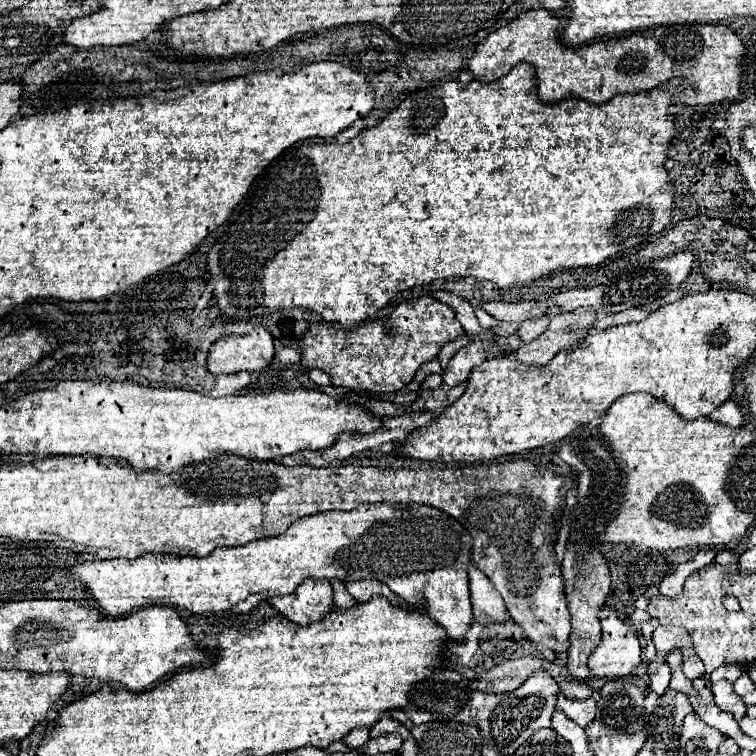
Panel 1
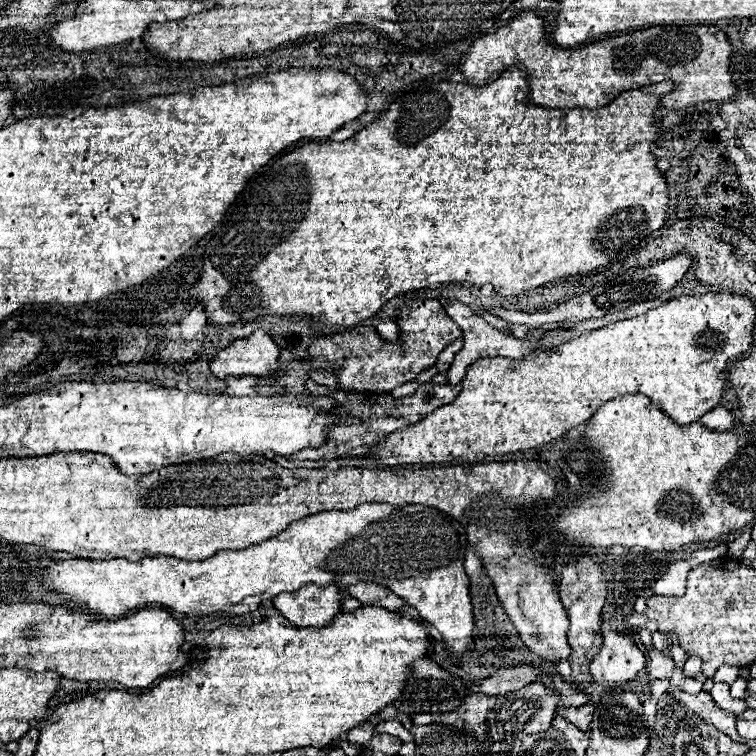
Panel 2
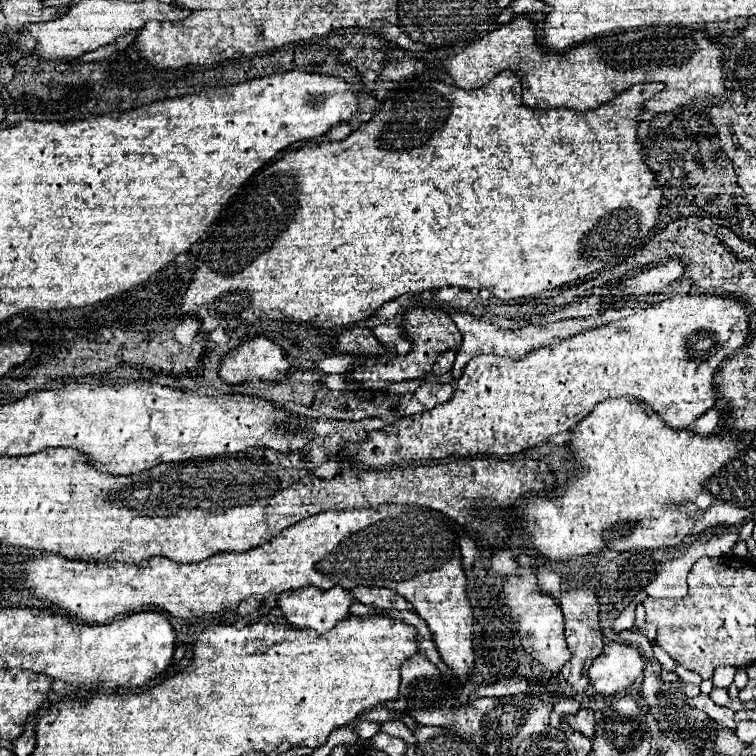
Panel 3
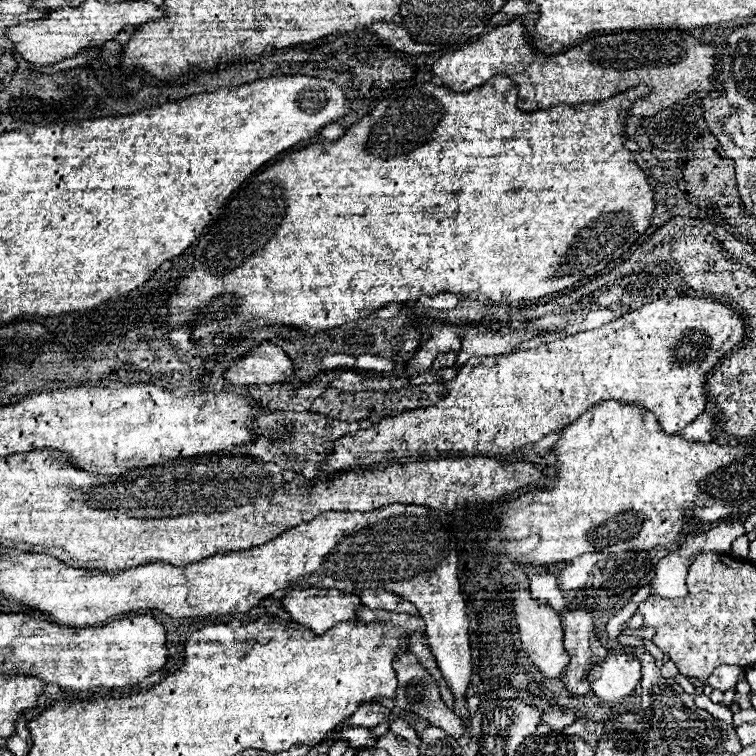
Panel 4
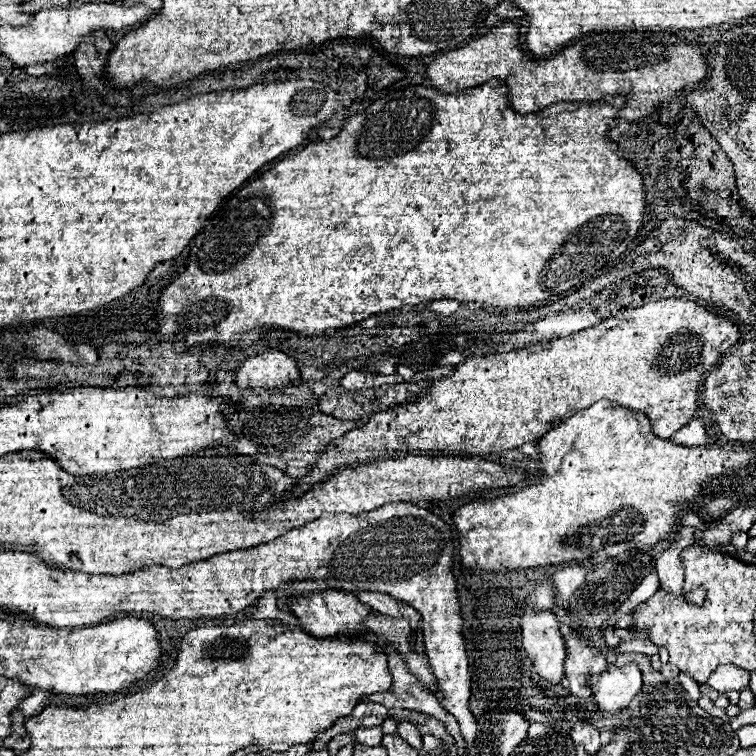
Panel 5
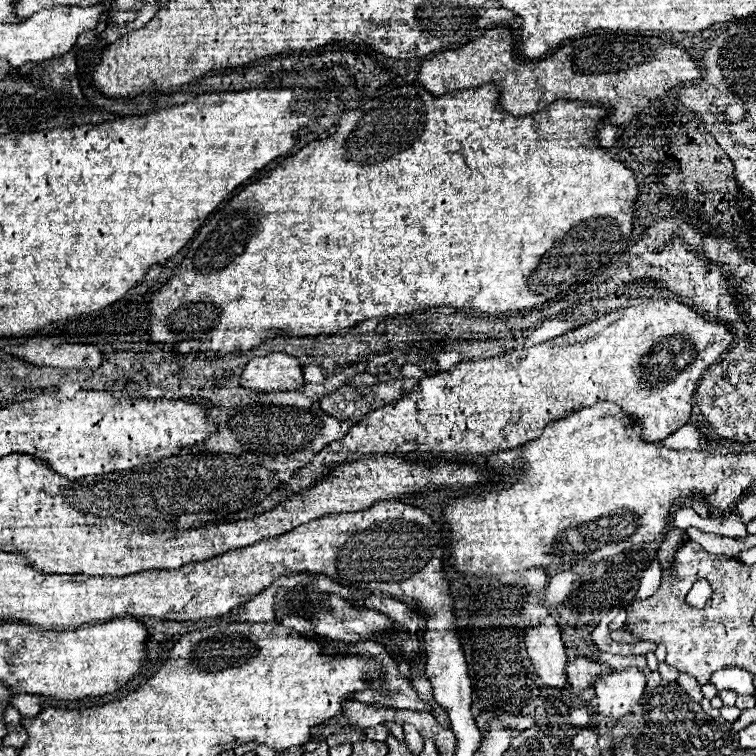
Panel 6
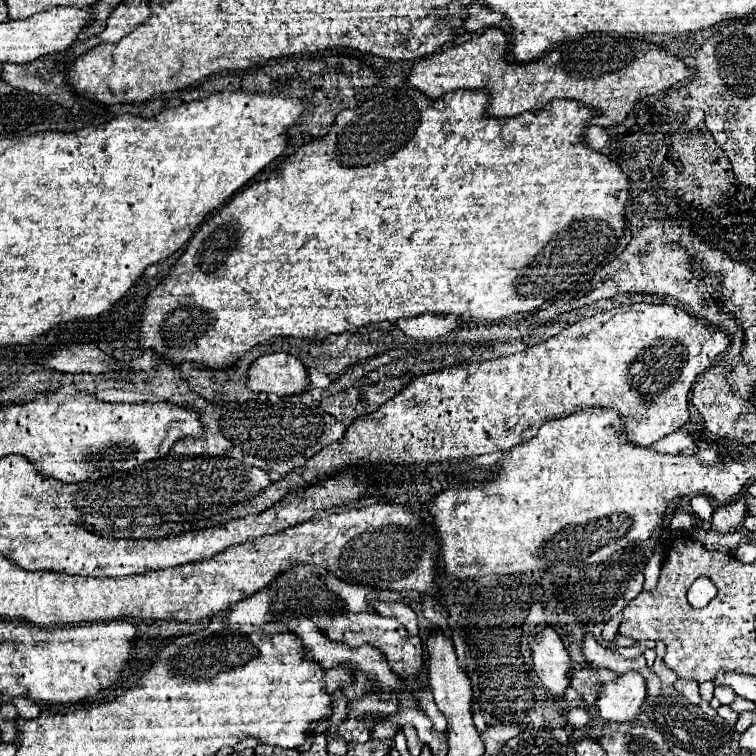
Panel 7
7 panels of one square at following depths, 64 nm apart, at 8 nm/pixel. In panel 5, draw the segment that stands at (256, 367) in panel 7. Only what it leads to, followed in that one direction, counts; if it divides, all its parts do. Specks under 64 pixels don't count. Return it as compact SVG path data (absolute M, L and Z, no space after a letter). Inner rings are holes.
M266 350L248 358L236 370L236 384L242 388L286 388L300 378L294 358L278 350Z

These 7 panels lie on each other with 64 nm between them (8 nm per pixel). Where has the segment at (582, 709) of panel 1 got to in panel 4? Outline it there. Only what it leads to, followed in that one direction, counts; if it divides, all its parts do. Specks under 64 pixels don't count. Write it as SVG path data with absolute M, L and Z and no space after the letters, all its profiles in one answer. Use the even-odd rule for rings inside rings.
M580 718L574 724L570 724L566 728L566 734L568 736L574 736L574 738L582 738L590 748L596 748L596 744L598 744L596 724L592 720L588 720L588 718Z

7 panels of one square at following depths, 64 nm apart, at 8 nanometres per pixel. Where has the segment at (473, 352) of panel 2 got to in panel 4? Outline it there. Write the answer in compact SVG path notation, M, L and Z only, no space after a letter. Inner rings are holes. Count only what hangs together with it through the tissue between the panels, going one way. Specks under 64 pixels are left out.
M462 326L464 340L458 352L456 368L460 368L472 356L486 356L486 354L508 354L514 352L516 344L522 344L534 336L532 330L504 330L494 332L484 326Z

